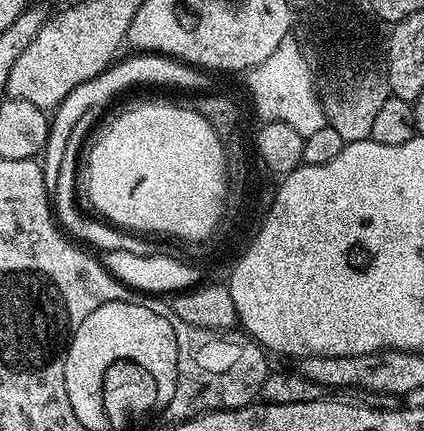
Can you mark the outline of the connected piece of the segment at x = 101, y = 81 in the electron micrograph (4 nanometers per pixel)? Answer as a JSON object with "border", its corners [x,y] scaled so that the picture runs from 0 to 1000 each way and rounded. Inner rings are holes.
{"border":[[[309,125],[276,137],[241,172],[212,181],[208,190],[193,190],[189,200],[175,200],[156,227],[120,262],[113,290],[113,327],[99,355],[99,387],[104,392],[104,420],[108,432],[123,441],[134,420],[137,385],[144,383],[146,348],[163,327],[165,302],[182,288],[184,274],[210,255],[212,248],[252,244],[252,232],[271,227],[281,213],[311,204],[318,195],[408,195],[406,204],[422,209],[432,197],[474,197],[493,174],[488,165],[474,162],[460,148],[441,148],[436,139],[413,139],[406,130],[380,130],[375,125]]]}

